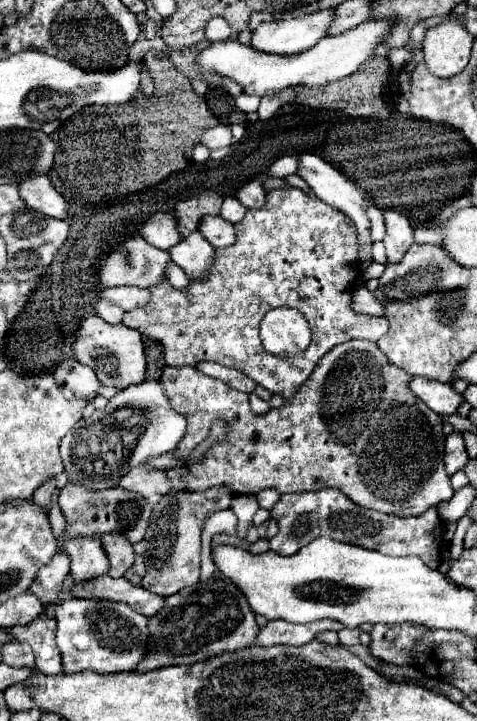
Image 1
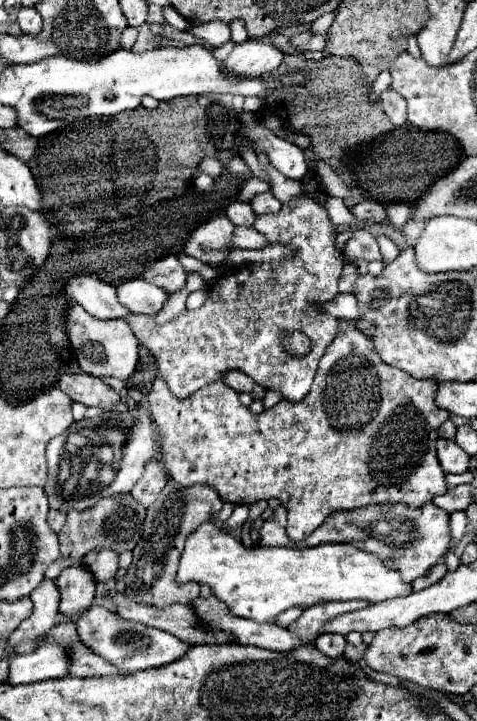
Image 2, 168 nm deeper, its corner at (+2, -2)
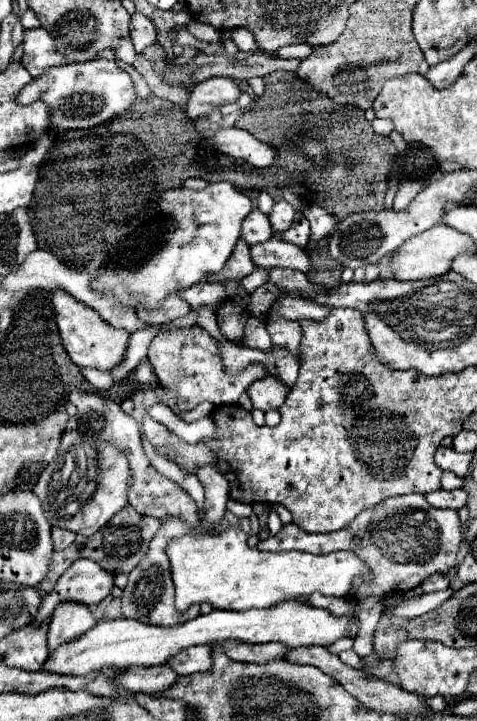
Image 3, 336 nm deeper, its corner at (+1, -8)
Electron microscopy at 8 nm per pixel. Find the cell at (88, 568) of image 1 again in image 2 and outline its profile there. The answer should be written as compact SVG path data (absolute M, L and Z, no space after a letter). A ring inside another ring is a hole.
M81 564L65 568L55 584L61 592L59 612L65 618L81 614L93 604L97 582L93 582L93 574L89 576L87 570L81 570Z

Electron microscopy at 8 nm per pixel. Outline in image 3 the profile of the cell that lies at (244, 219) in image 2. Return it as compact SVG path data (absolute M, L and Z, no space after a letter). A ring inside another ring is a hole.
M254 208L250 216L246 216L246 220L242 222L242 238L252 246L268 240L270 236L272 236L272 228L268 222L268 216L262 214L258 208Z

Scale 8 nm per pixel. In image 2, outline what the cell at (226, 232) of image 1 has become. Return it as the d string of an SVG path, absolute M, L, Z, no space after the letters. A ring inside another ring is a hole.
M235 228L235 236L233 236L233 246L237 248L247 248L247 250L261 250L265 248L269 242L263 234L259 234L255 228Z

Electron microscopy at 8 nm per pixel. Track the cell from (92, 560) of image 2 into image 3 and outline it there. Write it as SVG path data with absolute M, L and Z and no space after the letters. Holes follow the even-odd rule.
M76 560L56 582L54 590L44 596L44 602L34 616L34 622L40 622L52 614L58 602L62 600L72 600L72 602L82 602L82 604L98 604L104 600L114 586L114 576L94 564L94 560Z

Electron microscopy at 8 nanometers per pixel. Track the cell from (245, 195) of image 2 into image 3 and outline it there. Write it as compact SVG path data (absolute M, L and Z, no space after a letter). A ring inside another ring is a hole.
M214 182L214 184L208 184L204 190L170 189L158 200L158 206L160 206L160 212L170 216L168 234L162 238L162 248L140 268L104 268L94 280L94 290L112 292L122 306L134 308L142 304L148 308L154 308L162 302L164 296L178 292L182 288L188 288L192 284L204 282L208 274L218 272L226 264L228 256L232 254L234 244L240 238L242 218L254 208L252 200L244 196L238 188L234 188L230 182Z

